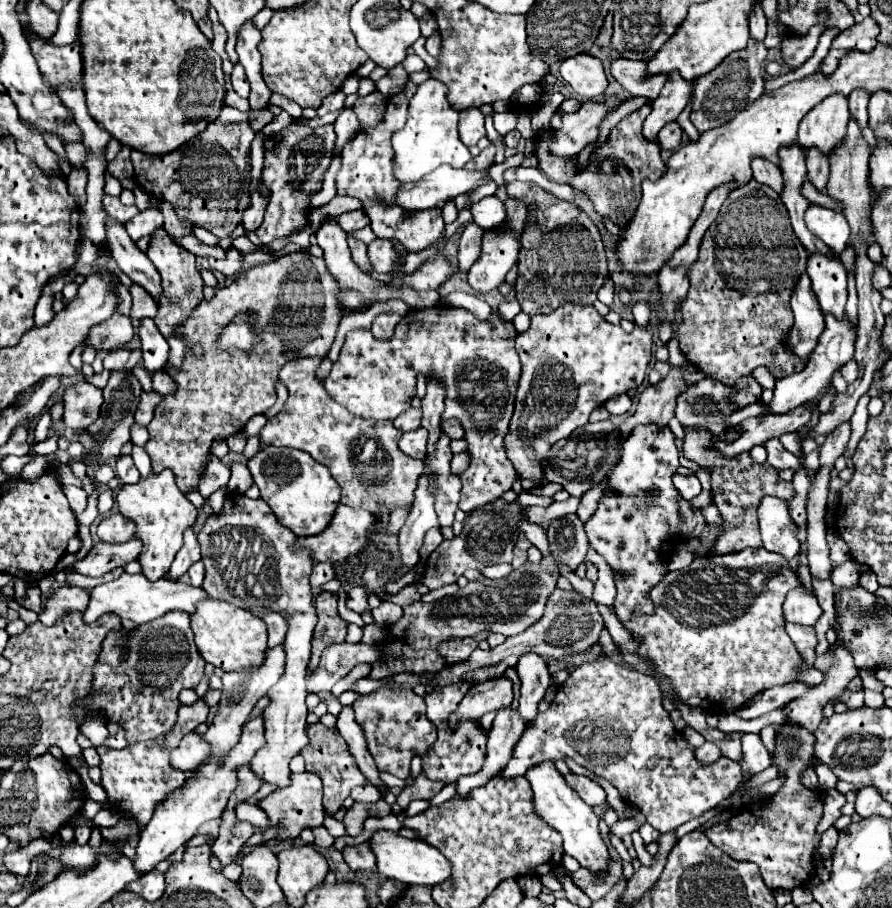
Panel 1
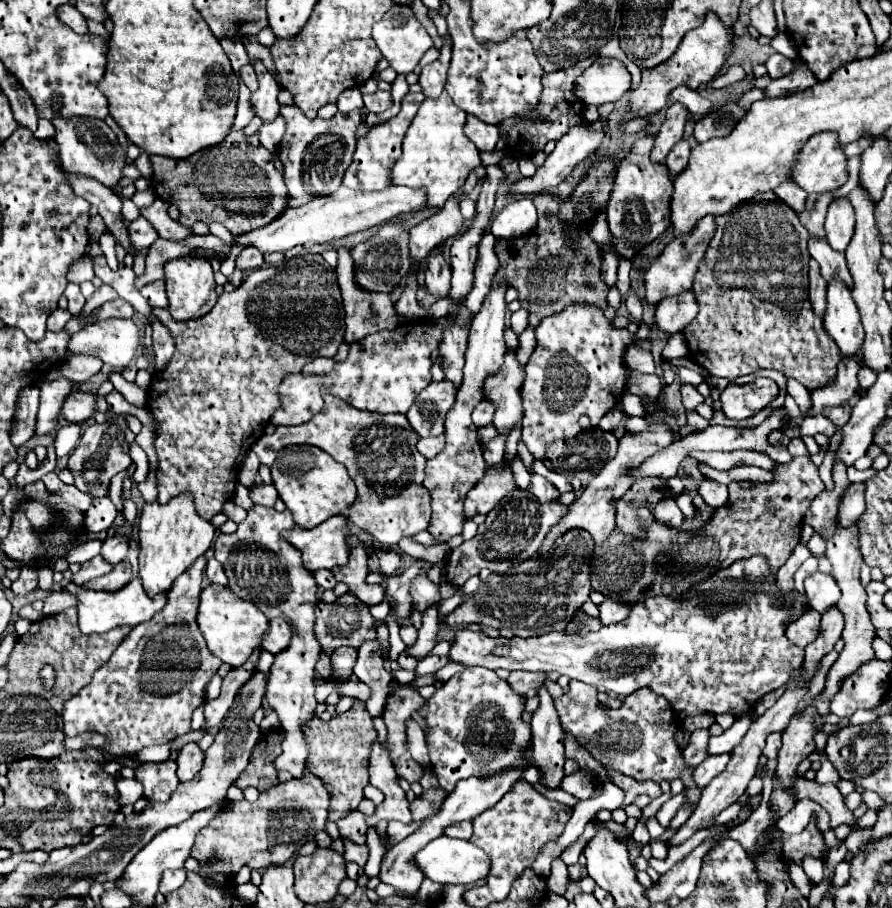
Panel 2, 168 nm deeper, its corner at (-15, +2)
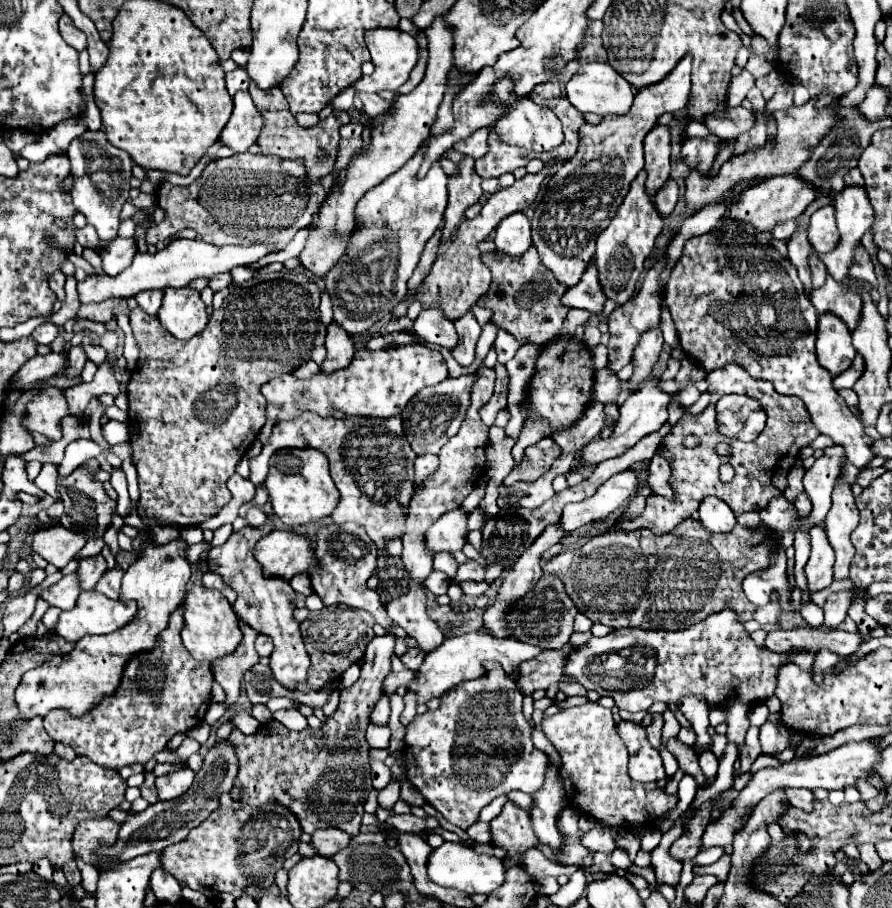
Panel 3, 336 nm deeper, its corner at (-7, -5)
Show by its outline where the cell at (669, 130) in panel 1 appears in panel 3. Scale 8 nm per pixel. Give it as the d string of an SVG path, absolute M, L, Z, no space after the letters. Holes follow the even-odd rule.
M670 179L666 183L664 189L660 189L654 197L654 205L656 205L656 211L660 215L670 215L676 207L676 201L678 201L678 185Z

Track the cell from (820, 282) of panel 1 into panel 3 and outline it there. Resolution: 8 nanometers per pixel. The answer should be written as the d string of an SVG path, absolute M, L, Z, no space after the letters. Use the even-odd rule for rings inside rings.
M820 315L816 333L816 357L832 377L840 375L852 363L856 349L852 345L850 331L836 315Z

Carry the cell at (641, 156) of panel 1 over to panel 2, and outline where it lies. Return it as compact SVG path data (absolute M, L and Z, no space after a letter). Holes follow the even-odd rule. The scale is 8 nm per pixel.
M646 132L638 138L626 158L620 160L614 188L606 204L608 226L610 232L616 236L620 256L632 258L638 254L646 244L658 238L668 228L668 200L672 196L672 176L664 164L650 160L650 150L654 146L654 134Z

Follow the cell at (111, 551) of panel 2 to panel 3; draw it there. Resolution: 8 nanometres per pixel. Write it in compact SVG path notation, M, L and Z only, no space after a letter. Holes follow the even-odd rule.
M102 555L80 559L80 565L76 569L76 575L80 577L80 589L92 591L96 587L98 579L104 575L104 571L106 571L106 561Z

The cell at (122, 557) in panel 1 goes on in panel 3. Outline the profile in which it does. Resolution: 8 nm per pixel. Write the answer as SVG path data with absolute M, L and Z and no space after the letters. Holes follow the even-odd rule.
M70 573L66 577L62 577L56 585L40 591L38 597L42 597L48 605L66 611L66 609L72 609L76 605L78 595L80 595L78 577L76 577L76 573Z

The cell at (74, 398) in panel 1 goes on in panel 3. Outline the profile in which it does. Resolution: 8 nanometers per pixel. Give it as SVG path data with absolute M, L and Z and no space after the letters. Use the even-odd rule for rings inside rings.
M42 387L38 395L26 405L26 415L22 419L24 427L30 433L42 433L50 439L62 439L60 421L66 417L68 405L60 389L56 387Z

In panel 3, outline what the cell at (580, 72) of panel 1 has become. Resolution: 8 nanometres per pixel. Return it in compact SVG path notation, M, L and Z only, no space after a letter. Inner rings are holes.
M586 63L566 83L566 97L580 113L596 115L624 115L632 107L636 89L624 81L608 63Z

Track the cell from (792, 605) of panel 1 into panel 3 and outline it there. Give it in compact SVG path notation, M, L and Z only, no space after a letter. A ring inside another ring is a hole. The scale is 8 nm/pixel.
M812 527L810 529L810 559L804 567L806 577L808 577L808 587L810 593L822 591L830 587L832 579L832 565L834 565L834 553L832 547L828 545L826 533L822 527Z

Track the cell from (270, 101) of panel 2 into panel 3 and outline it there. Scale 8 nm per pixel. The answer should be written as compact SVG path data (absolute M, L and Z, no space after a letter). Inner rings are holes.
M248 93L234 95L234 111L228 125L222 129L218 141L230 147L234 153L244 153L260 135L264 125L262 115L256 111L256 105Z

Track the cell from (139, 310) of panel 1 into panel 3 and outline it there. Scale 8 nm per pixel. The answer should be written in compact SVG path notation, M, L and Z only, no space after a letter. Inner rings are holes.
M144 291L144 293L136 295L136 301L146 313L156 315L160 309L160 303L162 303L162 295L164 295L162 291Z

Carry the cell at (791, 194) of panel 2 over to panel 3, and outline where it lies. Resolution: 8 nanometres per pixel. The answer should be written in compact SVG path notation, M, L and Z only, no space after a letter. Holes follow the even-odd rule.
M786 221L782 225L776 225L774 229L774 239L788 239L796 231L796 221Z

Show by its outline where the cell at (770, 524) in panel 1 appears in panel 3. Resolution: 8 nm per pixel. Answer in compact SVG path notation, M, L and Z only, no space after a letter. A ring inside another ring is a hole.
M774 597L772 603L764 605L762 609L754 609L754 619L760 623L760 625L774 625L778 621L778 615L780 615L780 603L778 599Z

